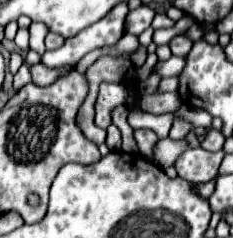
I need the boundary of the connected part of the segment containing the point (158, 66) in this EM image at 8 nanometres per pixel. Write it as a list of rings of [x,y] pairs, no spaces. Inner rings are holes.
[[[170,56],[168,60],[164,62],[156,62],[154,68],[152,68],[152,74],[158,74],[162,78],[166,76],[178,76],[182,72],[182,66],[184,66],[184,58],[178,58],[178,56]]]

